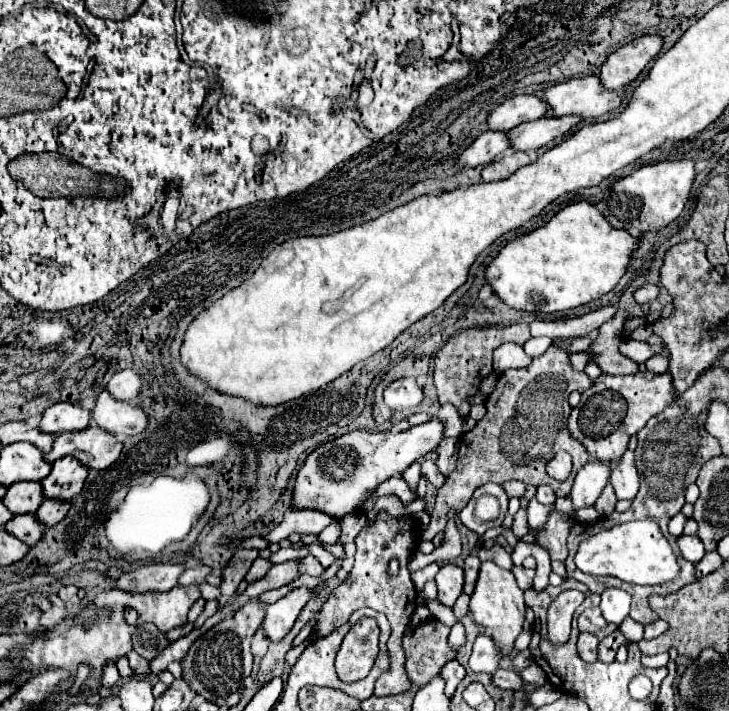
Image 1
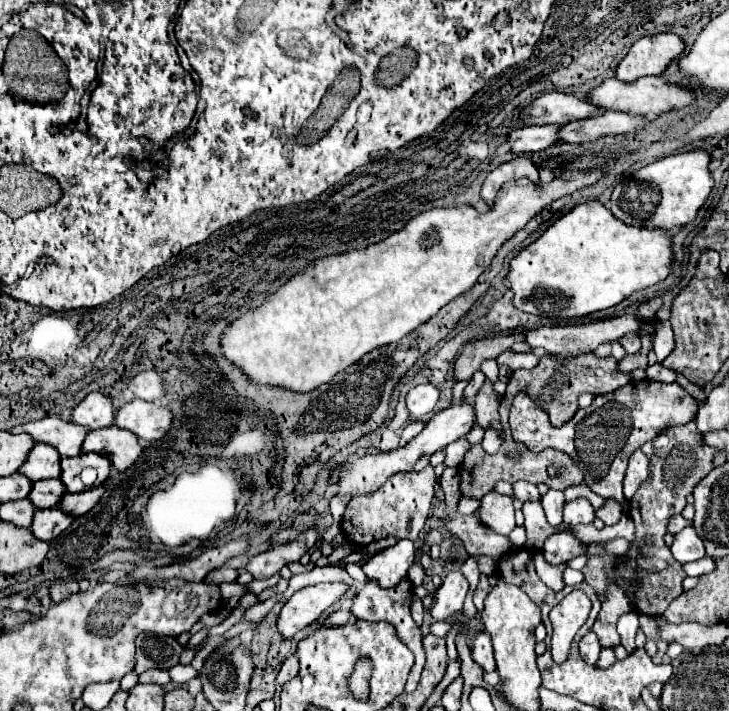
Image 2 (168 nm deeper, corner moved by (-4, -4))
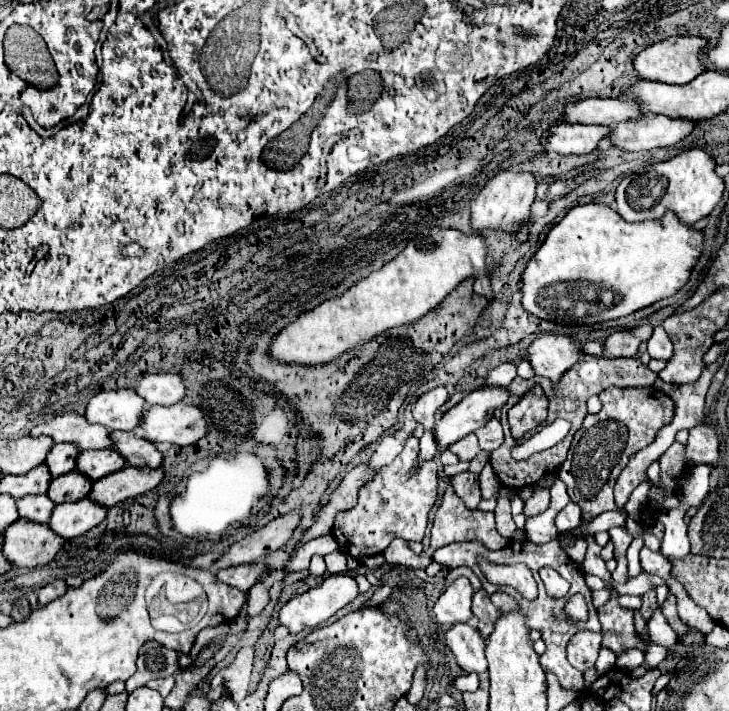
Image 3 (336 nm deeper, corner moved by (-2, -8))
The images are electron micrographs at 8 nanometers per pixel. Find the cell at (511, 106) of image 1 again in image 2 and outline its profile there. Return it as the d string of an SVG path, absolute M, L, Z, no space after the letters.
M544 93L534 99L526 109L522 109L522 121L526 125L566 125L570 121L580 121L600 115L602 109L592 105L586 97L564 95L564 93Z

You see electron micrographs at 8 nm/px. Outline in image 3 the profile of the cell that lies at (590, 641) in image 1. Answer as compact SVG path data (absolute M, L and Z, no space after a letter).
M578 631L568 643L568 661L578 671L584 673L596 663L598 651L600 651L600 633Z

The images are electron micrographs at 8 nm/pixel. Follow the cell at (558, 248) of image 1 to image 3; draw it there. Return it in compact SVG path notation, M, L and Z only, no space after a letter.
M578 205L550 229L540 249L526 263L522 273L522 307L540 319L568 325L592 325L618 319L674 295L688 281L700 251L702 233L682 225L674 215L666 215L662 221L626 223L608 205Z

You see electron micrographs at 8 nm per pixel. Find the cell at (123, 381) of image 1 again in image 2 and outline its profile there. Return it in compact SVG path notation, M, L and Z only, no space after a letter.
M142 371L138 373L128 389L142 401L158 401L164 397L166 389L164 389L164 379L156 373L156 371Z

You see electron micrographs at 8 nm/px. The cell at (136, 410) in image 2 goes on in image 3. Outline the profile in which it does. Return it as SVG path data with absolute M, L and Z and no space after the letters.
M176 403L170 407L150 407L142 417L138 425L144 433L144 439L156 443L156 445L192 445L198 439L206 435L206 419L198 407L186 405L186 403Z

